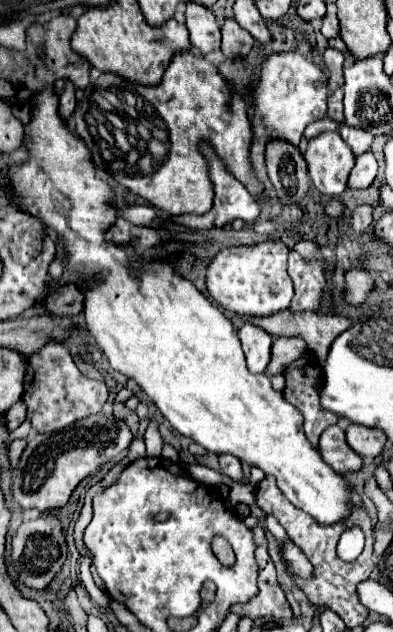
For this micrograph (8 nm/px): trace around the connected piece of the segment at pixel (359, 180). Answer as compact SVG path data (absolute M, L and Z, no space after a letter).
M364 152L356 158L356 166L350 172L350 180L348 186L350 188L368 188L372 184L372 180L376 178L376 158L372 152Z

